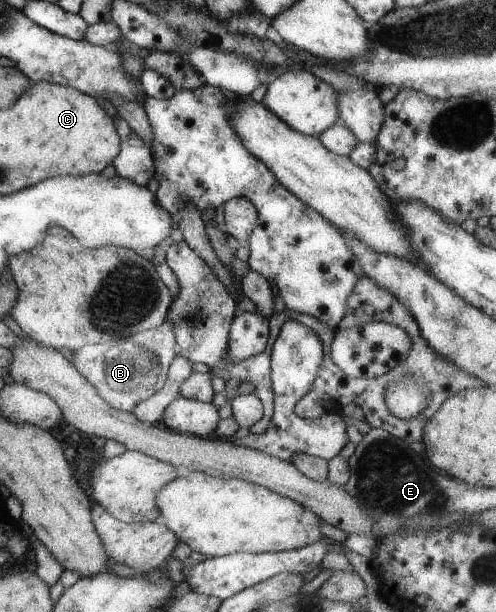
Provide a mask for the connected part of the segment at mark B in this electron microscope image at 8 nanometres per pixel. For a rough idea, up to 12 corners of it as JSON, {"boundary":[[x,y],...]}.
{"boundary":[[172,323],[72,352],[113,409],[132,413],[165,385]]}

